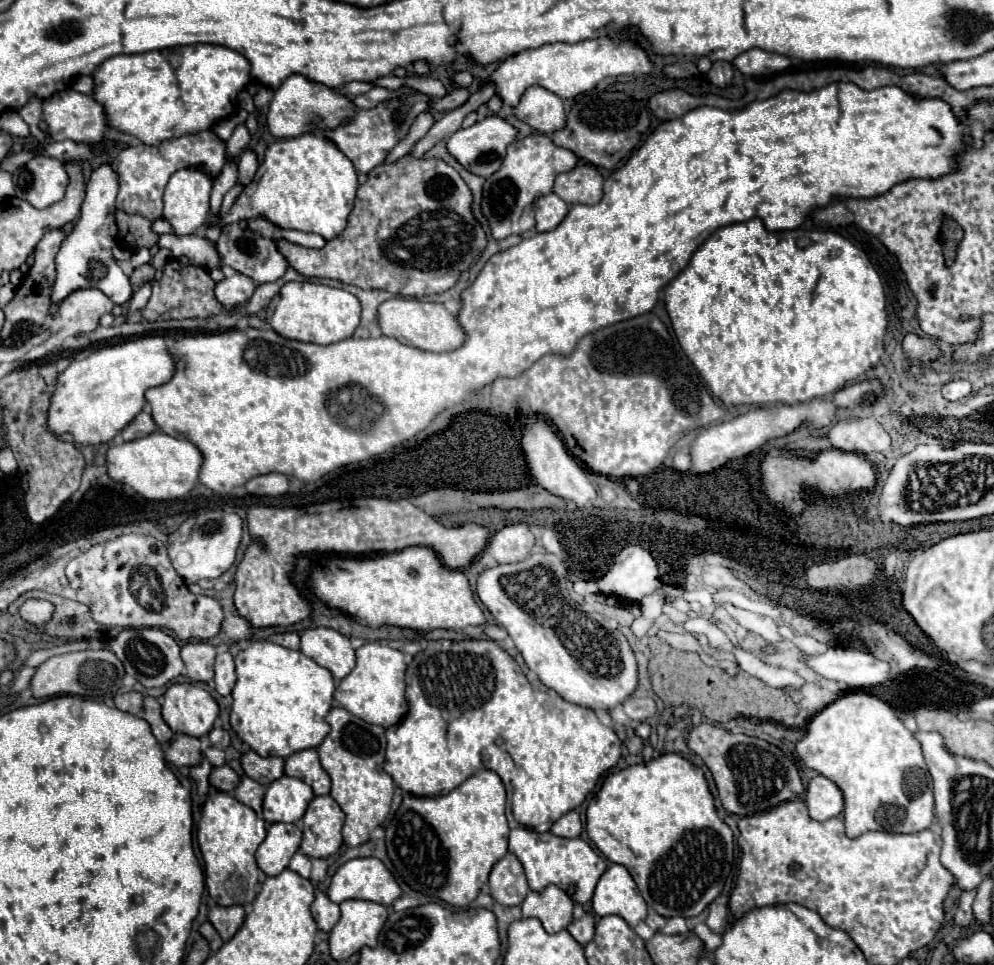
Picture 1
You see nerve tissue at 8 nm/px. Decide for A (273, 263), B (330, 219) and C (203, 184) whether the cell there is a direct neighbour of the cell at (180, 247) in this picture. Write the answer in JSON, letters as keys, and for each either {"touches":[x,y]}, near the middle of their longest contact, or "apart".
{"A":{"touches":[218,254]},"B":{"touches":[207,238]},"C":{"touches":[186,234]}}

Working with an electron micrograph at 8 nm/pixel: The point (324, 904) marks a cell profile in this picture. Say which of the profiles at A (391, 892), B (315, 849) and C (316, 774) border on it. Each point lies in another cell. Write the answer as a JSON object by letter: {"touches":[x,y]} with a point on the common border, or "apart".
{"A":{"touches":[330,898]},"B":"apart","C":"apart"}

